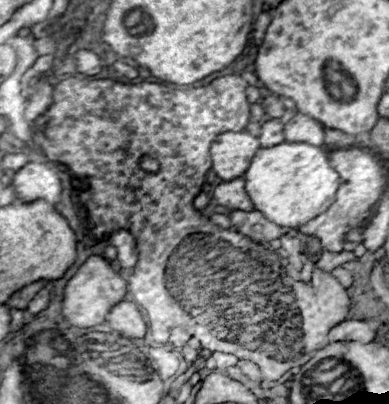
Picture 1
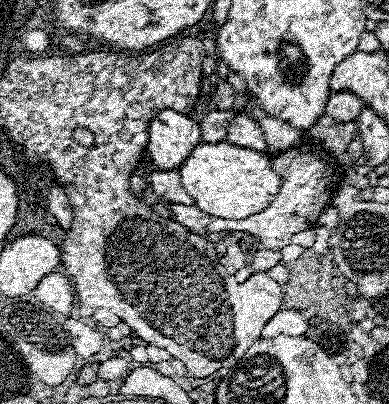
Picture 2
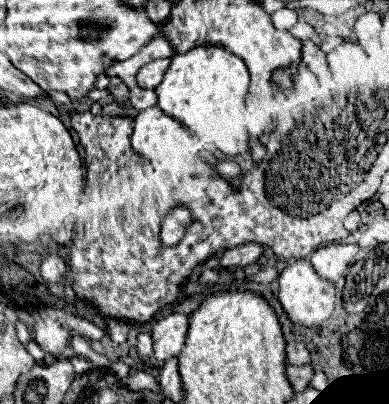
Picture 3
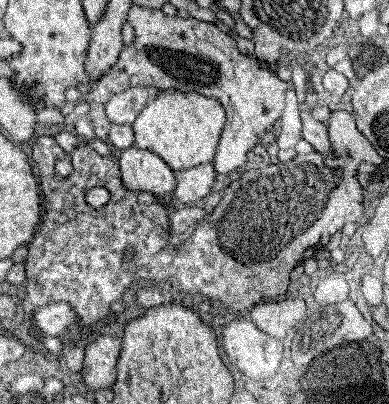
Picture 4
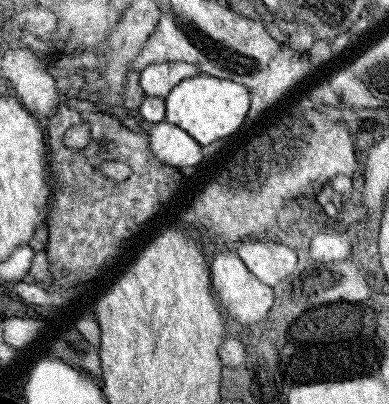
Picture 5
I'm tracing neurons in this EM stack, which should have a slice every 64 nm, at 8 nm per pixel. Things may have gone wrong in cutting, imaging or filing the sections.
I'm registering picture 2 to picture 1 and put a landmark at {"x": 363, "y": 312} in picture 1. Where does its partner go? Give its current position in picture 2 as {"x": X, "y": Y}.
{"x": 297, "y": 304}

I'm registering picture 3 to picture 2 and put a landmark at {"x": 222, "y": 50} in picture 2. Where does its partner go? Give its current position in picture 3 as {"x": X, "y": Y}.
{"x": 86, "y": 97}

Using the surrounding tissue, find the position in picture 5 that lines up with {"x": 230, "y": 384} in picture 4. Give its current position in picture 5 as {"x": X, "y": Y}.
{"x": 218, "y": 327}

